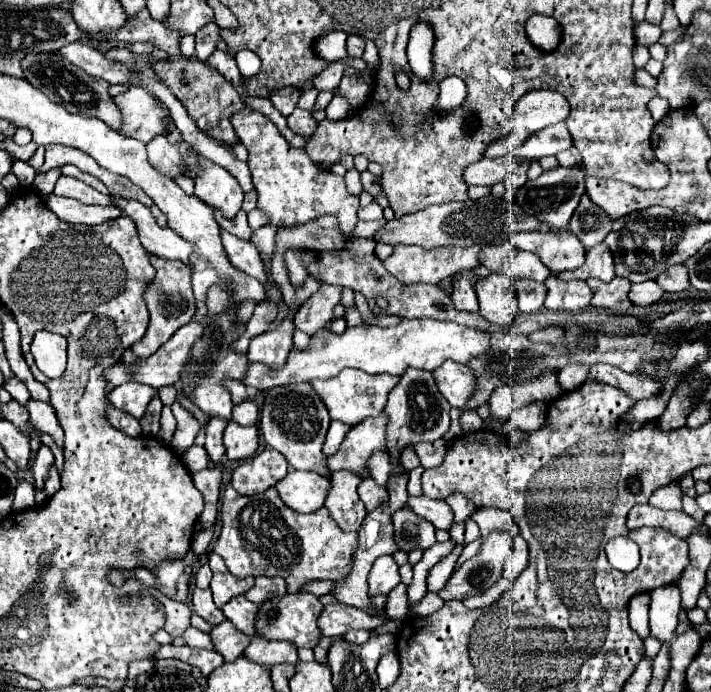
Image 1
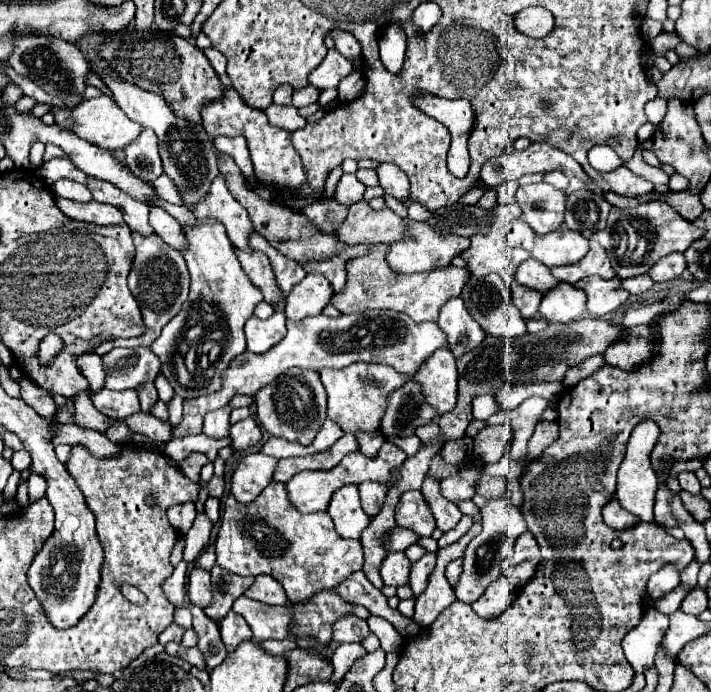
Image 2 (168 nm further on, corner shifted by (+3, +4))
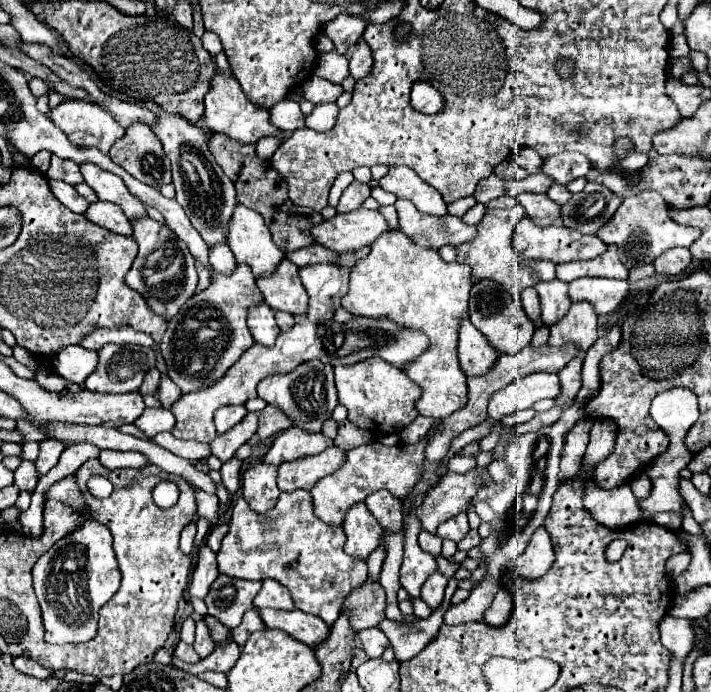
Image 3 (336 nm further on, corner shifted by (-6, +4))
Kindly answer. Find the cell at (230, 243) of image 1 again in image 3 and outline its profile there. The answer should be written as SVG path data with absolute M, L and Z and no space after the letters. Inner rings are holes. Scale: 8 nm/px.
M284 258L270 276L260 276L256 284L270 308L290 314L306 312L308 294L298 278L298 268L288 258Z

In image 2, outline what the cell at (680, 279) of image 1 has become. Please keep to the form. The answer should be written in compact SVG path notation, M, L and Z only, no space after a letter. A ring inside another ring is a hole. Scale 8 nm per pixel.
M673 252L669 256L663 256L659 262L653 264L653 268L649 270L649 276L653 278L653 282L663 282L663 280L671 280L679 274L683 274L685 270L685 258L679 252Z

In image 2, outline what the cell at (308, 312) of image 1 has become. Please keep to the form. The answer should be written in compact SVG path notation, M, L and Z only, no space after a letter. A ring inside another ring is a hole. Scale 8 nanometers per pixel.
M307 274L289 292L285 300L285 314L287 318L293 318L293 320L317 316L329 304L331 296L333 296L333 286L325 276Z

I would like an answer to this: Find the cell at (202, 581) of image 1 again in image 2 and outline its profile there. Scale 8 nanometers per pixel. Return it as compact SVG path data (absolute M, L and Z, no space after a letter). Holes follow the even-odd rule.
M207 544L203 552L197 556L197 566L205 566L205 570L211 570L215 566L215 546Z

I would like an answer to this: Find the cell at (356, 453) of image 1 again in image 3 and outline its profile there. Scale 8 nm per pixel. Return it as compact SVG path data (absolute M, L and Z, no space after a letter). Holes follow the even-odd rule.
M338 446L326 448L318 456L306 456L292 462L282 462L278 466L278 488L284 492L292 492L298 488L310 490L316 480L332 474L346 460L346 452Z

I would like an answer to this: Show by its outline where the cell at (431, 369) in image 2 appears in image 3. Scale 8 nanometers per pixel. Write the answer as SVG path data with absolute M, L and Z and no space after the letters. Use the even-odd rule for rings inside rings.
M400 230L382 234L372 246L370 254L360 258L350 270L350 290L342 298L342 308L354 316L380 318L388 316L400 326L424 330L430 338L430 348L422 358L406 366L406 374L422 388L416 410L422 416L438 420L448 418L452 412L466 404L466 374L458 362L458 324L468 310L468 292L472 288L470 266L458 262L444 262L436 250L416 246Z

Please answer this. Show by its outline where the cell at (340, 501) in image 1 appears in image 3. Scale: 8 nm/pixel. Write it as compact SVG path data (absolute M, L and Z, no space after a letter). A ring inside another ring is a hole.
M356 502L354 506L350 506L350 510L346 512L346 518L342 522L342 528L348 538L344 544L344 552L350 556L358 556L358 558L366 560L368 554L372 550L376 550L380 544L382 526L370 514L370 510L366 508L364 502Z

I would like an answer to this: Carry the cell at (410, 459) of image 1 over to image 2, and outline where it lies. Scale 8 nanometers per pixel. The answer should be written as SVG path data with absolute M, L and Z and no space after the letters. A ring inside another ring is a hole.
M413 434L413 436L405 436L405 438L399 438L399 436L395 436L393 440L391 440L395 446L399 446L407 456L413 456L417 450L419 450L419 446L421 446L421 440Z

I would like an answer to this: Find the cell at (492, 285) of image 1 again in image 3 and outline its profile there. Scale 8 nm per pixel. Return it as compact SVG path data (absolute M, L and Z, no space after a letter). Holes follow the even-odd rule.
M482 280L472 286L468 316L470 316L470 322L490 340L490 344L498 352L516 354L532 342L534 324L526 318L526 312L522 310L522 304L520 304L520 298L516 298L510 290L502 288L494 280Z

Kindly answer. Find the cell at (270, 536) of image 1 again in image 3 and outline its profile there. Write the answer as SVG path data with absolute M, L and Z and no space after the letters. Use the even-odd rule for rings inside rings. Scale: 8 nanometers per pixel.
M294 490L290 494L282 492L276 506L268 510L266 514L258 514L250 510L248 502L240 496L234 502L232 508L232 520L230 520L230 530L222 540L222 548L218 552L218 570L220 574L228 574L232 578L242 578L242 580L264 580L264 578L274 578L282 586L286 586L292 594L294 606L298 610L304 610L308 614L316 614L322 618L328 628L334 626L334 622L340 616L342 602L350 590L362 586L368 578L368 568L366 562L360 558L350 558L342 546L346 542L342 526L330 526L316 518L312 512L312 498L310 492L306 490Z

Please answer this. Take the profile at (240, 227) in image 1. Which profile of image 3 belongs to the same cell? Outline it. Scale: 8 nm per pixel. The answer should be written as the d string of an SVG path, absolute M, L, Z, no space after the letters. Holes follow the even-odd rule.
M266 303L252 307L248 314L248 328L250 328L254 340L262 346L274 346L274 342L280 334L274 311Z

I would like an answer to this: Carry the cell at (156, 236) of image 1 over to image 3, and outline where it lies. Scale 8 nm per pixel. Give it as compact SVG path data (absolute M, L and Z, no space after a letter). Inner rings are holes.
M82 164L80 170L82 170L86 184L98 194L98 198L118 204L124 210L124 214L128 216L128 220L148 216L146 206L126 190L122 178L98 168L96 164Z

